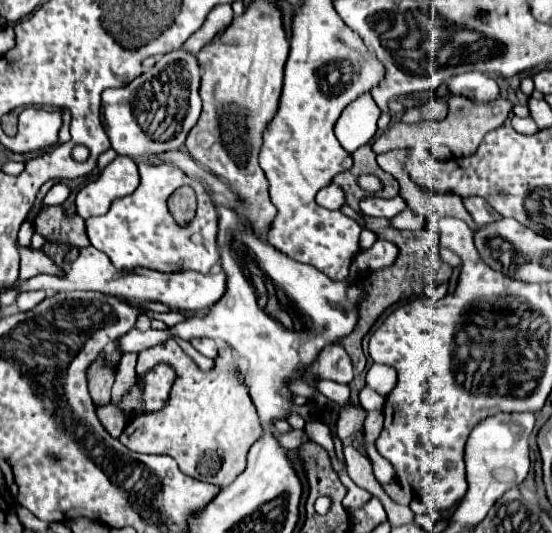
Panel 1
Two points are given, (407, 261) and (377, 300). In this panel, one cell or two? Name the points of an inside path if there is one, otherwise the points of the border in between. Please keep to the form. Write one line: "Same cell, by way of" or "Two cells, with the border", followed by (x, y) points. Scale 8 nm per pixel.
Same cell, by way of (383, 301)

